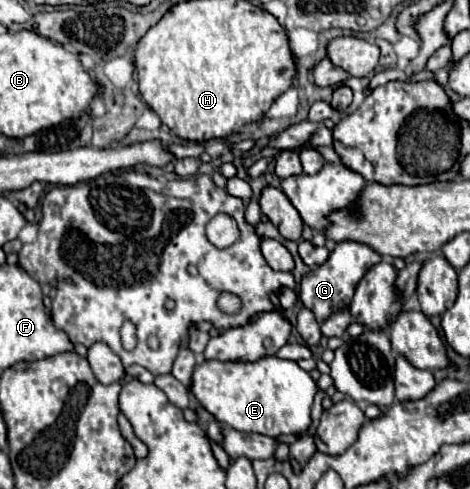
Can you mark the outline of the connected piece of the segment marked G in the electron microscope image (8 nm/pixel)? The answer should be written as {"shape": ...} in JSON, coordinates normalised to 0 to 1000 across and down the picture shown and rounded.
{"shape":[[[760,493],[717,497],[717,505],[704,513],[700,530],[687,542],[666,546],[666,554],[645,566],[645,575],[640,575],[645,624],[670,640],[679,661],[687,661],[704,640],[726,636],[747,624],[760,575],[806,534],[811,534],[811,521],[777,497],[760,497]]]}

